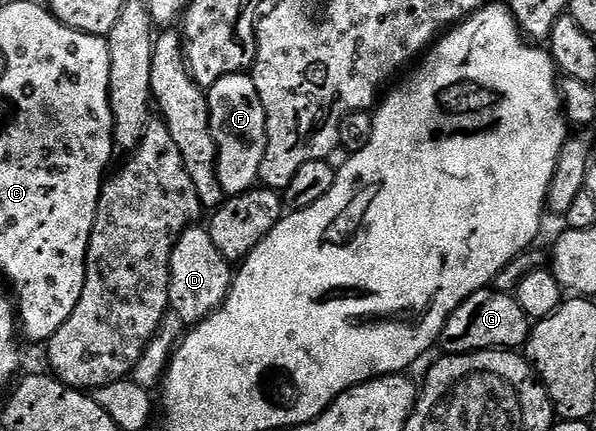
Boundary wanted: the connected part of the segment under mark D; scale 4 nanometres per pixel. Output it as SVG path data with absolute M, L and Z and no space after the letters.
M204 226L186 228L172 250L170 263L170 311L174 312L183 325L193 326L207 320L218 309L230 293L235 269L231 261L220 254L212 241L209 229Z

